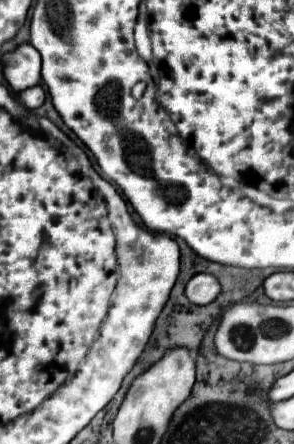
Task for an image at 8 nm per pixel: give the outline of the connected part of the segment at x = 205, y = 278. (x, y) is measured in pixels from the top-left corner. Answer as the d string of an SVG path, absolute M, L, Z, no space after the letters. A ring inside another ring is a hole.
M211 274L193 276L193 278L187 282L187 288L185 288L185 296L189 298L189 302L191 302L191 304L197 304L197 306L209 304L211 300L217 298L219 292L221 292L221 286L219 286L217 278L211 276Z

